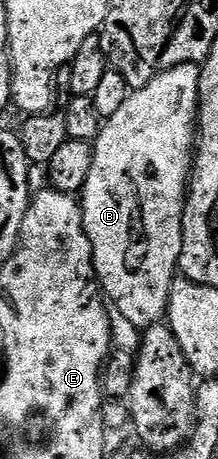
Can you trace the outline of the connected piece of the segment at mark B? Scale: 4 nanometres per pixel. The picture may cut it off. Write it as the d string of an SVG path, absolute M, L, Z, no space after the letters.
M194 63L177 65L165 73L161 73L149 85L132 90L127 96L125 105L113 113L113 117L106 120L99 128L93 146L93 169L89 169L89 181L85 181L81 192L81 206L83 208L83 224L85 233L91 242L93 249L93 261L95 262L95 277L99 281L100 288L108 300L113 304L114 310L119 311L133 325L140 329L146 329L162 324L167 313L167 302L171 296L171 286L177 278L179 254L183 244L183 206L187 203L189 180L193 170L193 152L197 147L197 120L199 117L199 73L200 68Z

